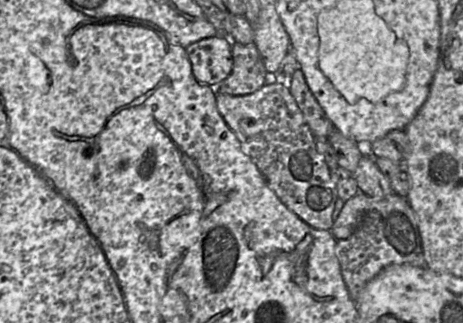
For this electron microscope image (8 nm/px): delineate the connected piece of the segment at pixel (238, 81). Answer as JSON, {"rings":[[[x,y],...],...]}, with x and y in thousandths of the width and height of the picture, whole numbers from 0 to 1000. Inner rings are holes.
{"rings":[[[501,130],[503,207],[497,232],[469,269],[469,288],[531,294],[575,260],[577,217],[551,133]]]}

